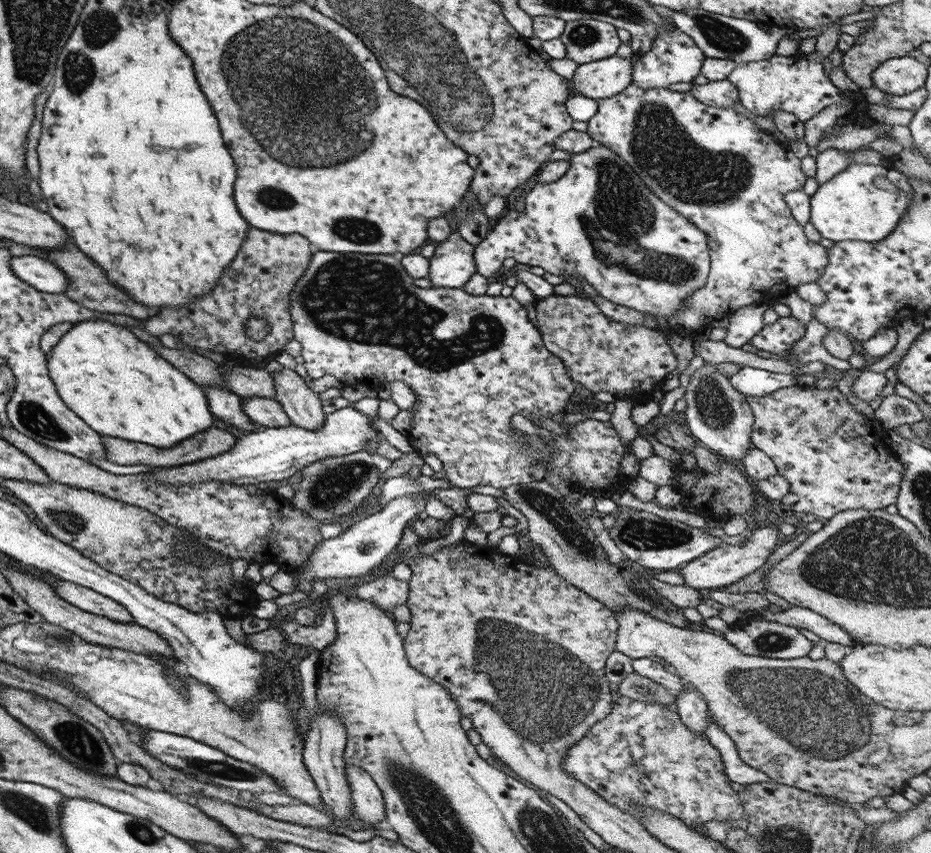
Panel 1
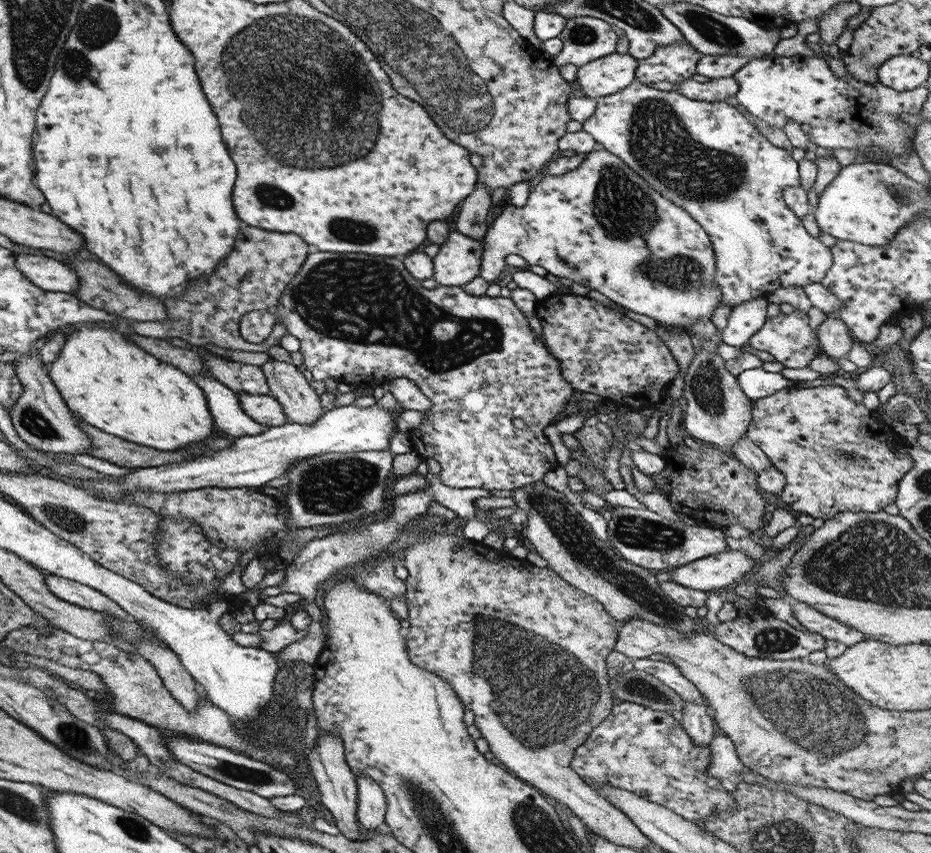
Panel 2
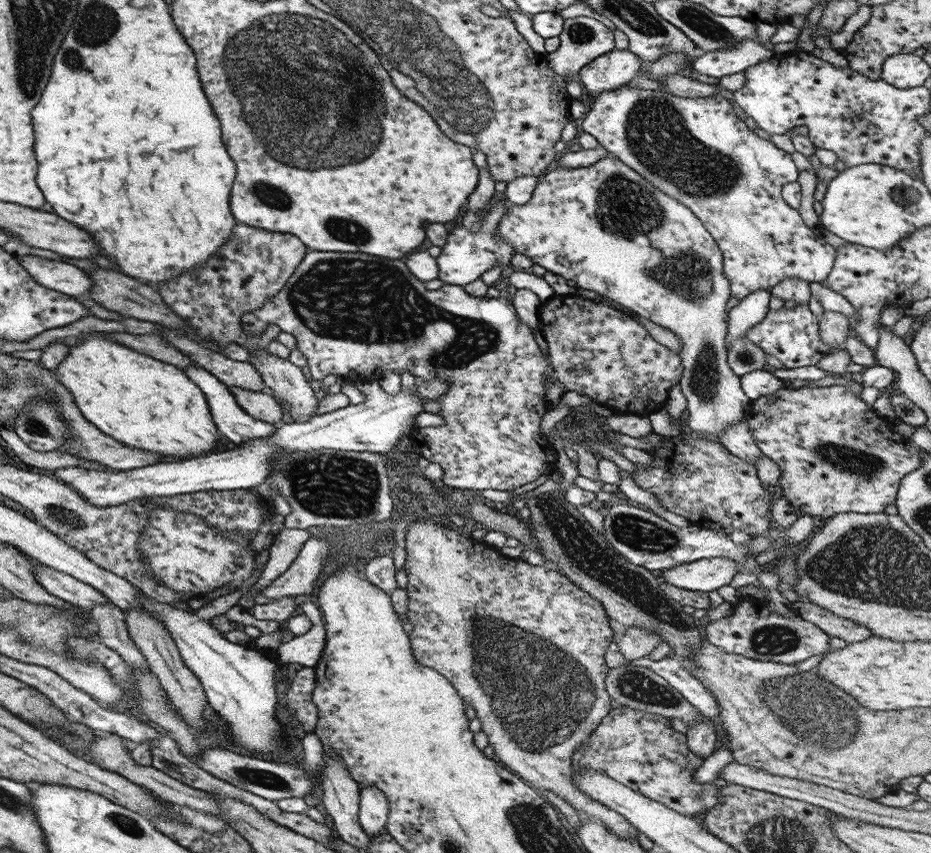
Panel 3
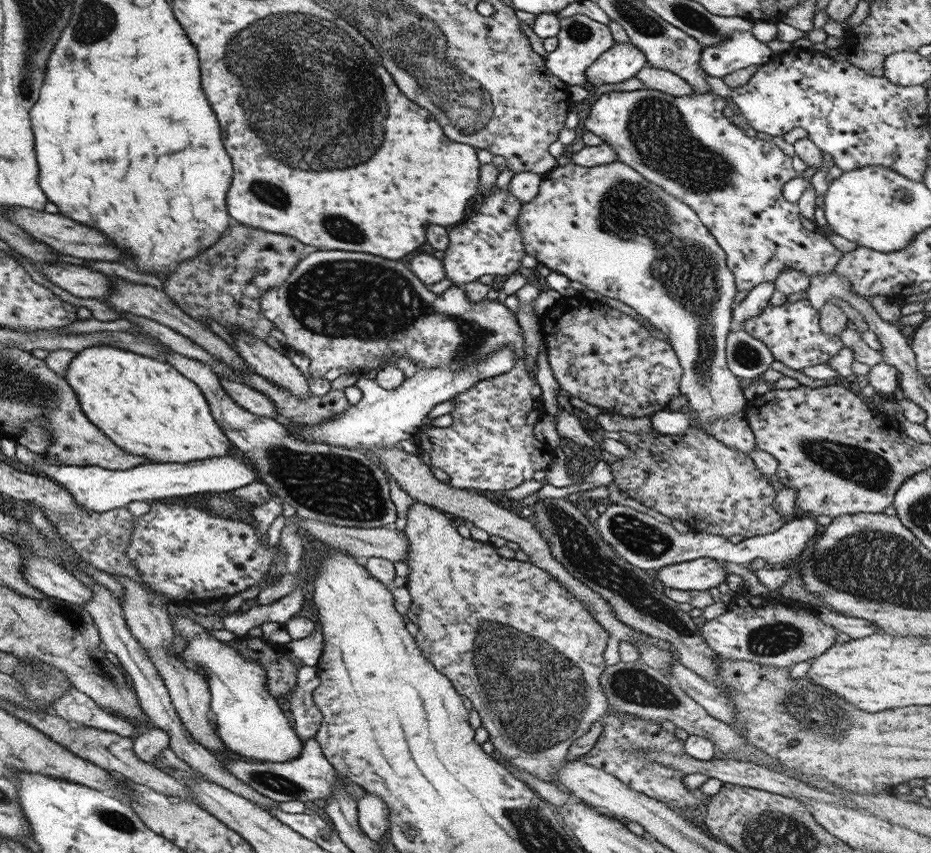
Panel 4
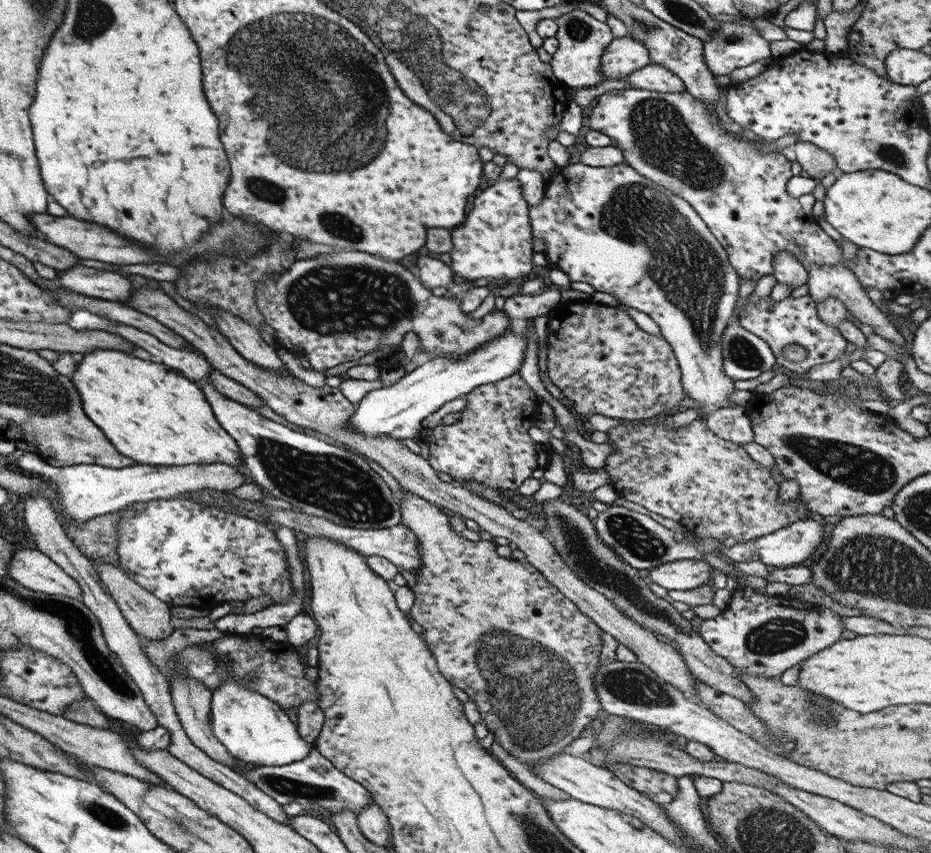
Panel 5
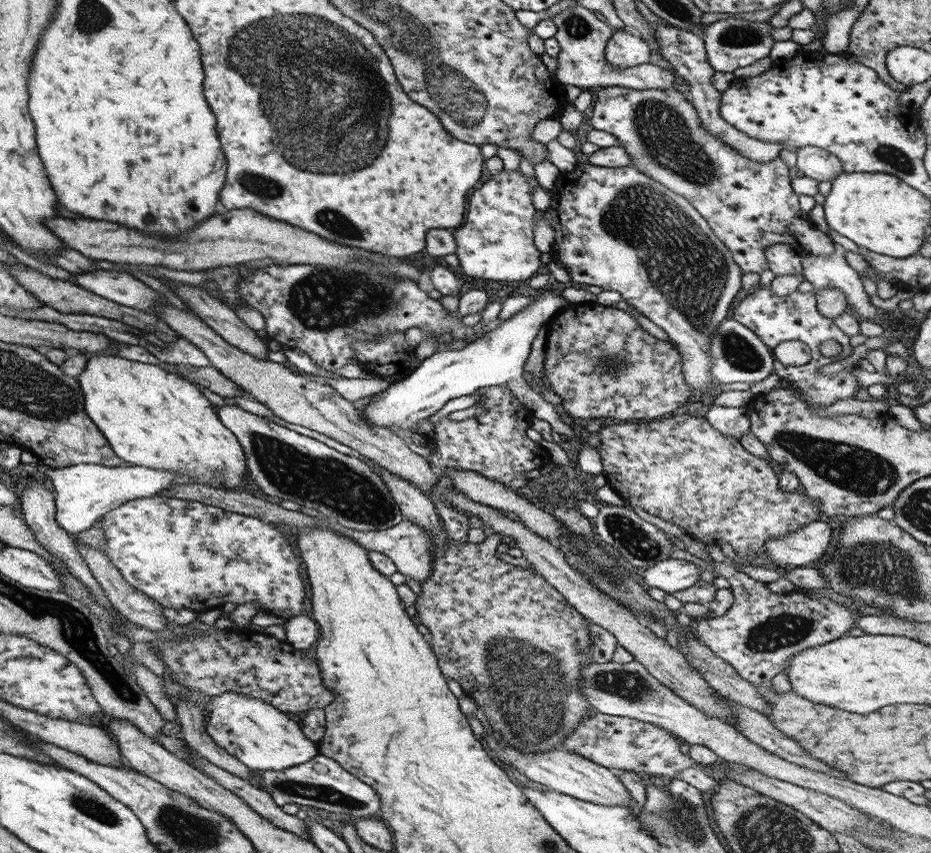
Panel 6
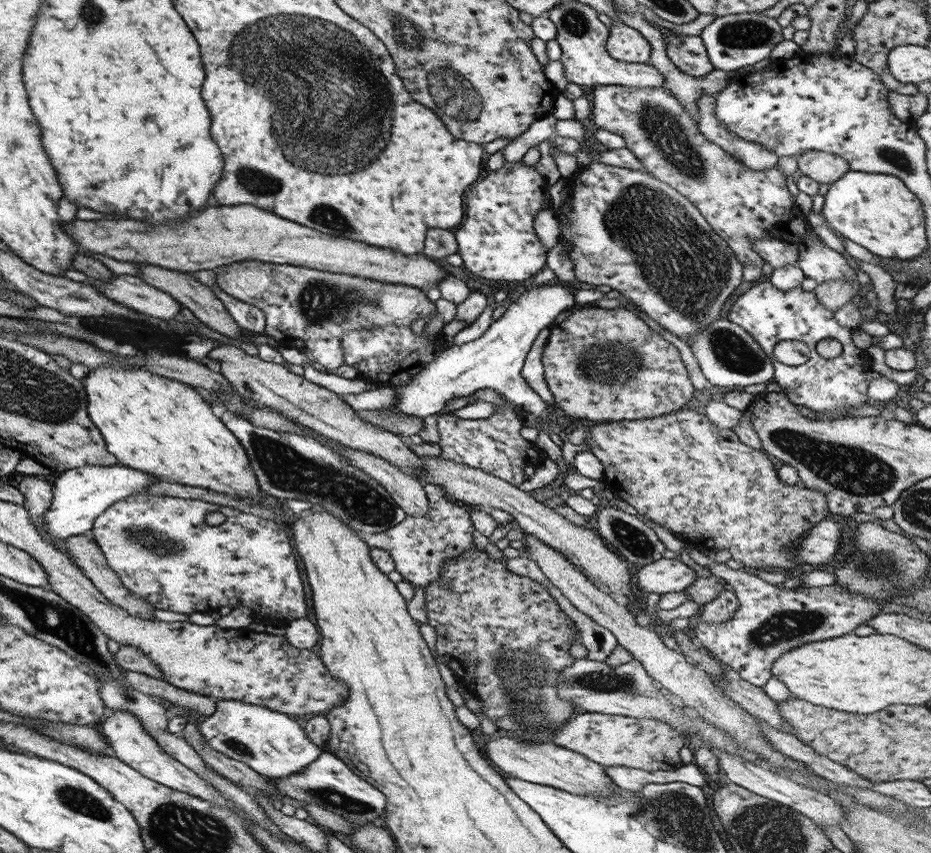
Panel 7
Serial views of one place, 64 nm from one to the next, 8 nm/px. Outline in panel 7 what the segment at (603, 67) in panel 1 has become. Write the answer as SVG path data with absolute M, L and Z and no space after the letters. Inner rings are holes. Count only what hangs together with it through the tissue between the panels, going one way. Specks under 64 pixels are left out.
M613 21L608 32L605 50L611 59L621 63L648 63L650 45L634 28Z

